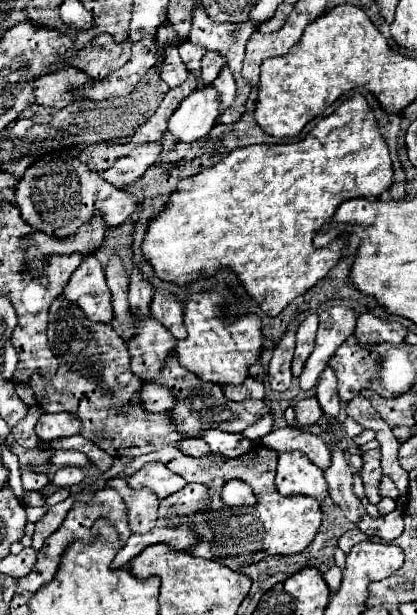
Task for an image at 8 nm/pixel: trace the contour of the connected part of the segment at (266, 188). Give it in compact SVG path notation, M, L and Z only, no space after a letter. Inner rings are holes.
M357 92L349 100L341 102L341 106L333 114L321 118L319 124L305 136L305 140L299 140L299 142L293 142L293 144L255 144L255 146L235 148L221 162L217 162L213 168L207 168L207 170L203 170L203 172L199 172L195 176L189 176L189 178L181 180L175 186L175 192L171 194L165 210L159 212L149 222L149 228L147 228L147 234L145 234L145 240L143 240L143 256L145 256L145 260L151 262L155 274L161 280L169 280L169 282L175 282L179 286L183 286L185 282L195 280L201 272L203 274L213 274L219 266L229 266L239 276L239 280L245 286L247 294L257 300L257 304L261 306L261 310L267 316L277 316L291 300L295 300L297 296L301 296L303 292L307 292L311 286L315 286L343 258L343 250L347 248L347 238L345 236L337 236L331 244L327 244L323 248L315 248L313 246L313 236L321 230L323 224L327 224L327 222L333 220L333 214L339 208L339 204L343 200L351 200L351 198L379 198L379 194L385 192L385 190L389 190L391 184L393 184L393 162L389 158L387 142L381 136L379 124L375 120L375 112L369 108L365 96Z

